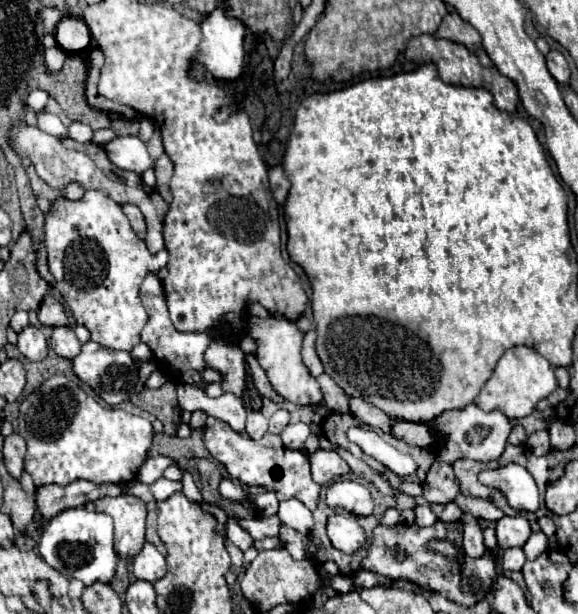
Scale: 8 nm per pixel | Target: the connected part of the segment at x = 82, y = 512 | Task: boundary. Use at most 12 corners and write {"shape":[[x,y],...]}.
{"shape":[[69,508],[39,554],[85,586],[115,578],[113,518]]}

